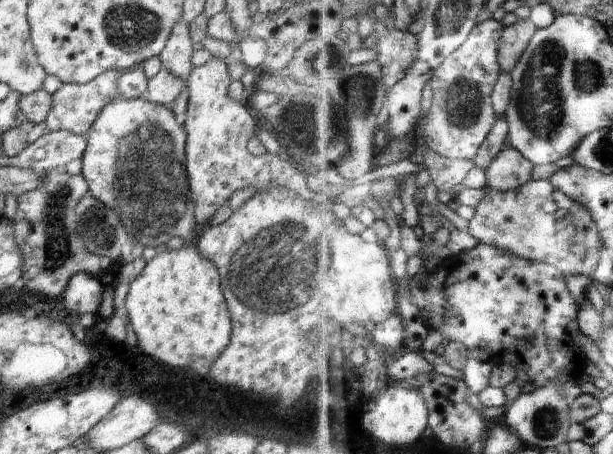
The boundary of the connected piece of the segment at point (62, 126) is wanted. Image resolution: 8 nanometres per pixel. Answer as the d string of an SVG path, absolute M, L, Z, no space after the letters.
M108 70L85 84L60 84L56 93L51 95L52 105L45 119L49 131L66 130L73 134L86 136L104 106L118 96L118 80L122 74L123 72L118 70Z

